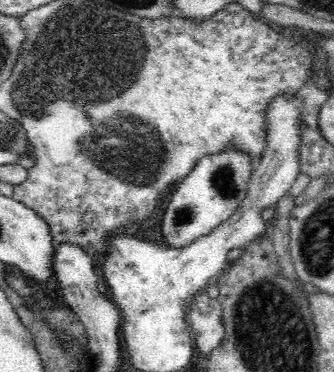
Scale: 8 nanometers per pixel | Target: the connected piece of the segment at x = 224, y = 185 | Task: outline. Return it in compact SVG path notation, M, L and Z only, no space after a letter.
M227 148L223 154L203 158L175 190L165 210L161 224L165 242L168 242L171 248L185 248L231 219L240 210L241 202L244 202L248 194L254 169L253 159L239 148Z

